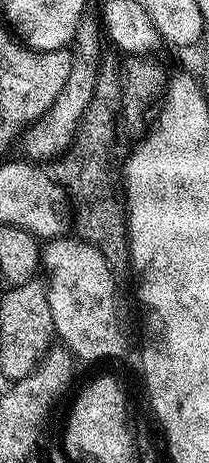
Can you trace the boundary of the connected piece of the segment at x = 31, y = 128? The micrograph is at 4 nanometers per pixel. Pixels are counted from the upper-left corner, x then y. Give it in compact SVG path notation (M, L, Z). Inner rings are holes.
M88 24L80 25L78 35L73 43L71 55L71 71L69 80L65 80L65 88L61 88L57 100L34 122L30 123L22 131L23 150L28 159L36 164L47 164L47 161L58 159L66 155L68 148L83 118L85 108L89 108L89 100L93 100L93 92L97 88L97 76L99 75L99 34Z

